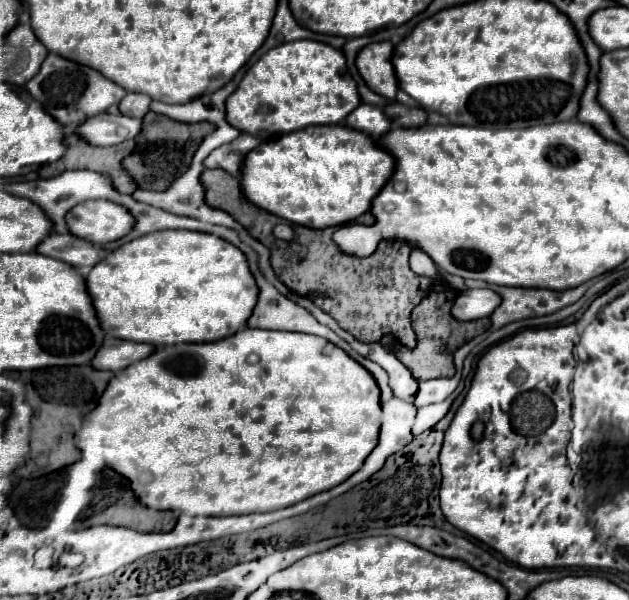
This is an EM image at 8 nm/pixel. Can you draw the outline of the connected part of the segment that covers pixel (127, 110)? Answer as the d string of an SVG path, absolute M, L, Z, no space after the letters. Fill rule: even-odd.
M127 94L119 102L119 110L121 110L123 116L143 118L149 112L149 104L151 104L151 98L145 96L145 94Z

